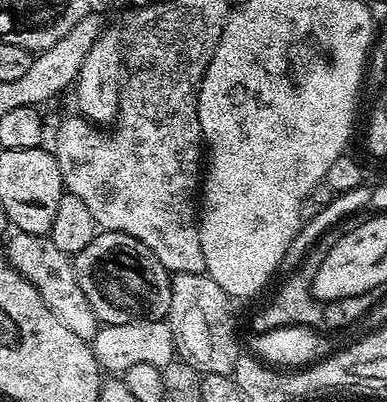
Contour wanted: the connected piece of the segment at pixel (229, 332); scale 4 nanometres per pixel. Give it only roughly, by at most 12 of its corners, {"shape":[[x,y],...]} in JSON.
{"shape":[[207,273],[170,280],[174,352],[233,375],[235,303]]}

